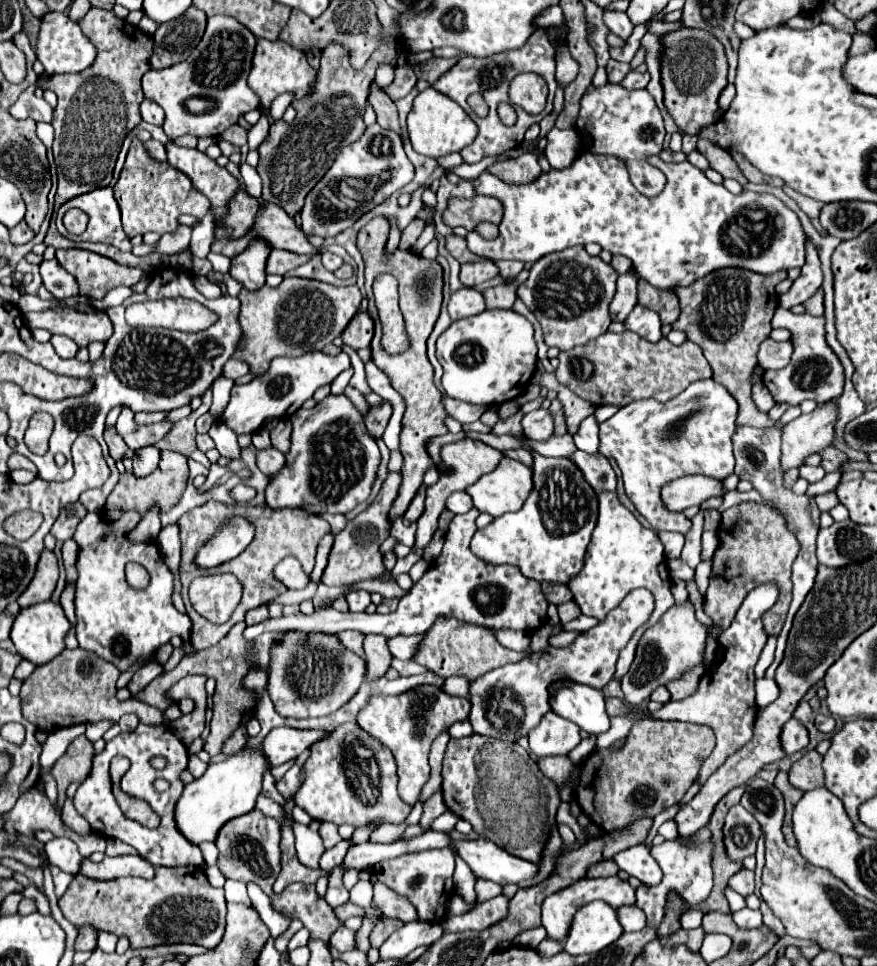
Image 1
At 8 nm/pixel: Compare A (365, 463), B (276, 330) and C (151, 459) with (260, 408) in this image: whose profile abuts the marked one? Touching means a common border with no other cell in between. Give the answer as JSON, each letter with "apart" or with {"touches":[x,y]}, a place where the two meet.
{"A":{"touches":[295,412]},"B":{"touches":[287,356]},"C":"apart"}

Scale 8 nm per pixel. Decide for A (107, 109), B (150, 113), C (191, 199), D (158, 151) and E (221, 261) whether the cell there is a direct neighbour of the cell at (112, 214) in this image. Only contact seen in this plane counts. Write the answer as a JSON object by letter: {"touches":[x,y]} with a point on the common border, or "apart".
{"A":{"touches":[84,193]},"B":"apart","C":{"touches":[120,213]},"D":"apart","E":"apart"}

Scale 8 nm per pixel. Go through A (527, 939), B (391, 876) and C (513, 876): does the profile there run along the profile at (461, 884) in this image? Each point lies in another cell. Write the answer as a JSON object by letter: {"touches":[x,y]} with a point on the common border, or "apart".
{"A":"apart","B":{"touches":[453,872]},"C":{"touches":[465,863]}}

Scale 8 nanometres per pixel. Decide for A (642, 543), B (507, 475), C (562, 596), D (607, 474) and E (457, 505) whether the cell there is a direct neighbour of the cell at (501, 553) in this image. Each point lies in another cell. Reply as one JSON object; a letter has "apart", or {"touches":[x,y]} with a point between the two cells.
{"A":{"touches":[589,542]},"B":{"touches":[524,501]},"C":{"touches":[555,583]},"D":{"touches":[583,475]},"E":"apart"}

